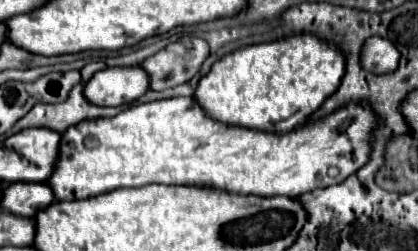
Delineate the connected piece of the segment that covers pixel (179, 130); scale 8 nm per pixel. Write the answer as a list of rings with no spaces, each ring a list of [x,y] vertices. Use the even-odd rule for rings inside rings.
[[[172,97],[134,105],[132,109],[126,109],[116,117],[90,119],[66,129],[62,133],[62,147],[54,175],[46,183],[52,187],[54,195],[60,201],[88,199],[120,187],[142,187],[150,183],[212,185],[240,195],[300,197],[316,187],[330,187],[332,183],[342,183],[348,175],[356,173],[362,165],[366,165],[372,155],[372,133],[378,129],[378,125],[378,113],[366,101],[360,101],[344,105],[334,113],[324,115],[316,123],[300,125],[288,133],[268,133],[216,121],[198,105],[194,97]],[[88,137],[98,139],[98,145],[90,149],[86,145]]]

